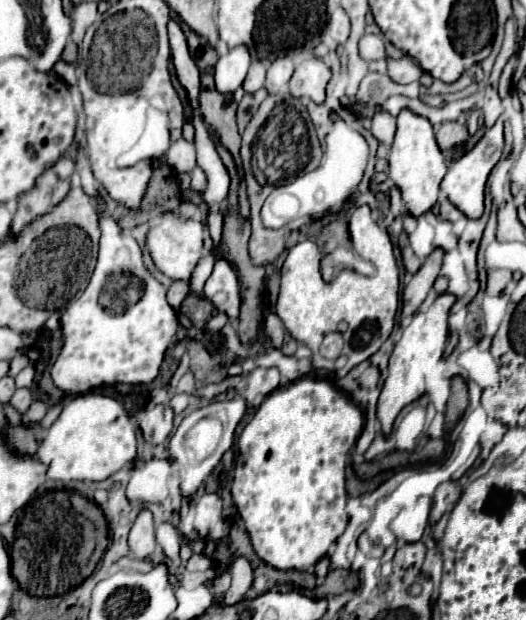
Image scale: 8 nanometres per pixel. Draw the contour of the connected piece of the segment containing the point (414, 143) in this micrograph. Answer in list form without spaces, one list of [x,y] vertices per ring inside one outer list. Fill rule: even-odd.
[[[403,108],[397,116],[395,142],[389,154],[389,178],[401,190],[403,202],[413,216],[419,216],[435,206],[437,196],[439,196],[439,184],[445,172],[447,172],[447,164],[435,142],[431,122],[425,116],[419,116],[411,112],[409,108]]]

